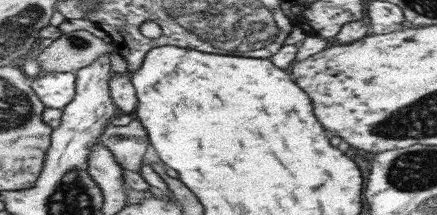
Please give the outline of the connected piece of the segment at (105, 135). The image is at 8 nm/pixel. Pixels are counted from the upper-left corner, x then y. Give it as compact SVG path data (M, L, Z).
M134 117L124 126L107 123L98 142L110 151L122 169L136 172L140 169L140 159L149 143L145 129Z

